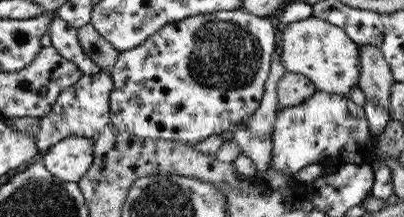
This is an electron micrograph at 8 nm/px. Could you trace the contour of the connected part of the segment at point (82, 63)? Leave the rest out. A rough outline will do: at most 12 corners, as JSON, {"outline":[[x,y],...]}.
{"outline":[[55,16],[52,47],[85,76],[101,68],[83,52],[76,31]]}

